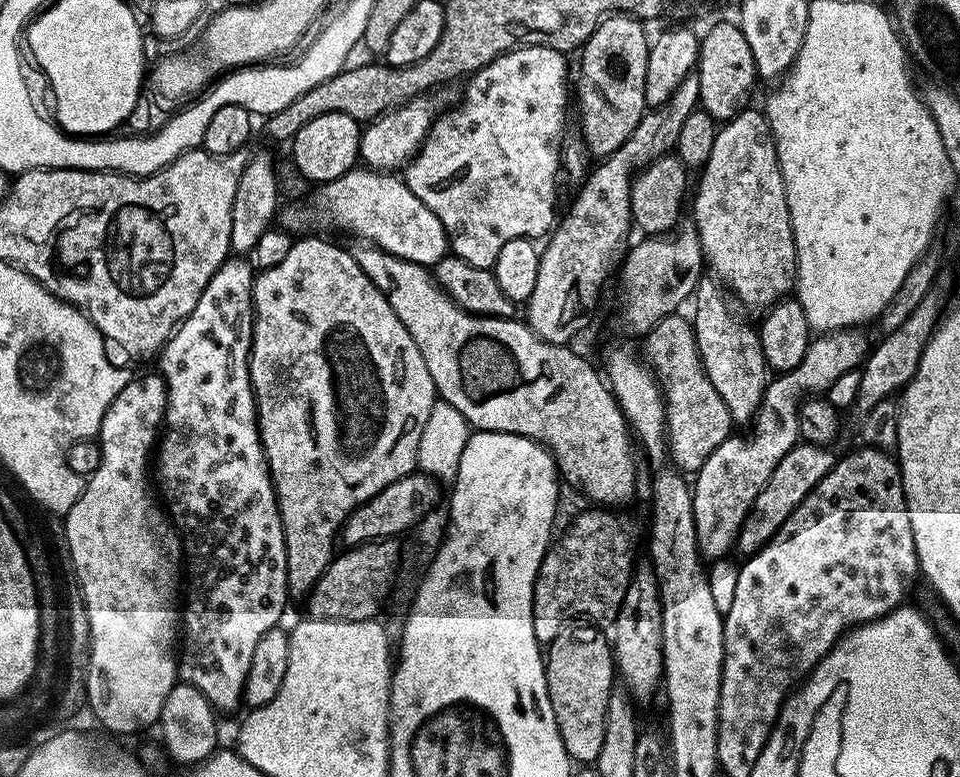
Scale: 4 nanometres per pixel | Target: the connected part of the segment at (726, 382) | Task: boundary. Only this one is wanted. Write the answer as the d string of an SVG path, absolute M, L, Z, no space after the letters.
M701 279L694 293L696 313L690 316L690 323L704 372L710 378L714 390L718 390L718 398L726 402L726 410L730 410L733 425L740 426L744 423L747 425L759 410L764 391L768 389L770 369L764 361L757 329L753 325L751 328L750 325L743 324L732 313L727 299L729 297L719 280Z

